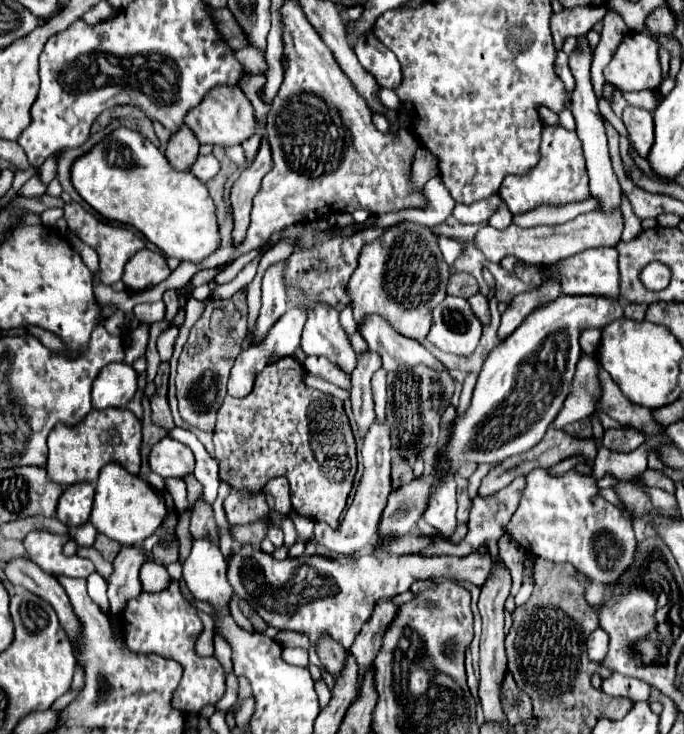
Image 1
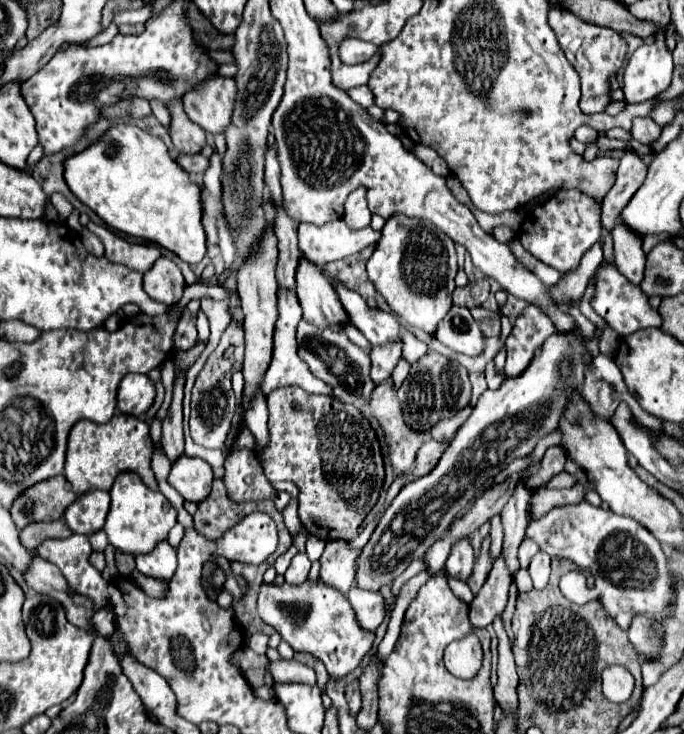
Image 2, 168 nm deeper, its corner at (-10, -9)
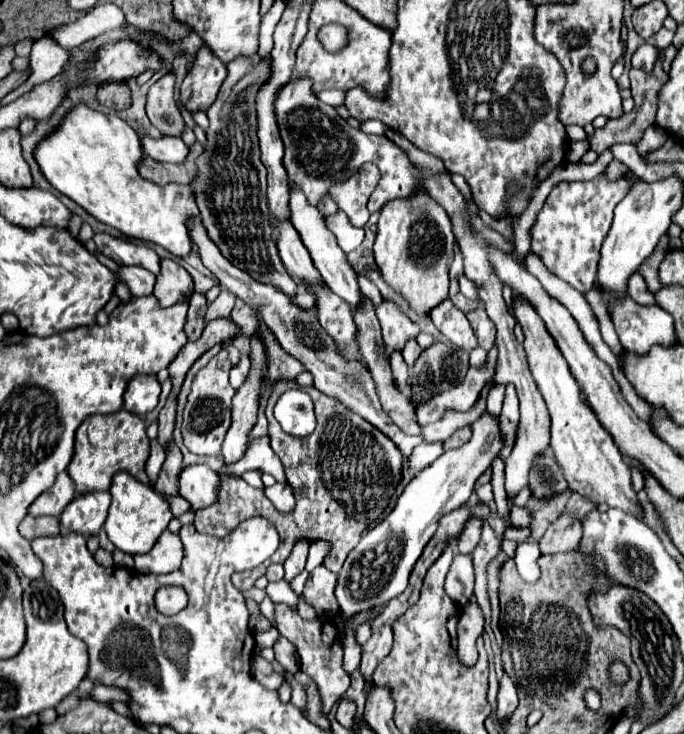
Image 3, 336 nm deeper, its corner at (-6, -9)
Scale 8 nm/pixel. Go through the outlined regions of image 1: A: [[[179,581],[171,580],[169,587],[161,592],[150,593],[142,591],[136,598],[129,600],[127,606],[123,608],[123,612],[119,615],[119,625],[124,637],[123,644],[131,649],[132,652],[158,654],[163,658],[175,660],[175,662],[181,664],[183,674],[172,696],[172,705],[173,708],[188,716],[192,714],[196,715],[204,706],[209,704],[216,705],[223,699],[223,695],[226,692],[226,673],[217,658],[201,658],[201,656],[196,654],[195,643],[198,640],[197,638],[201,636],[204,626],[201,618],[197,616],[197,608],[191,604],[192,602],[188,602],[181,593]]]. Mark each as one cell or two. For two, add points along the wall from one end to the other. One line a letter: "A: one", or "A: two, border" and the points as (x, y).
A: one

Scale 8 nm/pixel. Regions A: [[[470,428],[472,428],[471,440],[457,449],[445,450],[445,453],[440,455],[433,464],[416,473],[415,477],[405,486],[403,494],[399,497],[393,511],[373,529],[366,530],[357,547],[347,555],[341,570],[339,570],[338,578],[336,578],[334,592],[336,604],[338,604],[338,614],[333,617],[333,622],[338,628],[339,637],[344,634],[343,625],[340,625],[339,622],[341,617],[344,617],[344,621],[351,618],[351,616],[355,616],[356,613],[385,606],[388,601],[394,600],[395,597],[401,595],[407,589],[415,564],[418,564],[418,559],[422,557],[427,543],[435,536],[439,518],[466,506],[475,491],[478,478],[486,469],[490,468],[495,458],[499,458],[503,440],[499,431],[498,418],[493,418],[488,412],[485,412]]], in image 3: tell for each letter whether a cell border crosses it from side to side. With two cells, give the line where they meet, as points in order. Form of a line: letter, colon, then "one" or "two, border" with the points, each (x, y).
A: one

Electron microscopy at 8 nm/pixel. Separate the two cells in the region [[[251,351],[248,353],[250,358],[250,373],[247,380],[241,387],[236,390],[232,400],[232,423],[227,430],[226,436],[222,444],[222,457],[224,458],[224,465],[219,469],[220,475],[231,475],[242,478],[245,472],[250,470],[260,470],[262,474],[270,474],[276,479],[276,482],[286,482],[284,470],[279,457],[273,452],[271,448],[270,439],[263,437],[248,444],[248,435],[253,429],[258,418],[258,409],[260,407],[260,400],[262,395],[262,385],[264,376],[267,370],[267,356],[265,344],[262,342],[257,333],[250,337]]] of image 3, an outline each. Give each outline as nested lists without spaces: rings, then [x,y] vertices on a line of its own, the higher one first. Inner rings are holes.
[[[257,333],[250,337],[251,351],[248,353],[250,358],[250,373],[247,376],[247,380],[241,387],[236,390],[232,400],[232,423],[227,430],[226,436],[222,444],[222,457],[224,458],[224,464],[234,464],[239,462],[244,457],[246,450],[248,450],[248,435],[253,429],[255,422],[258,418],[258,409],[260,407],[260,400],[262,395],[262,385],[264,376],[267,370],[267,356],[265,350],[265,344],[262,342],[260,336]]]
[[[263,437],[250,443],[244,457],[239,462],[224,464],[218,473],[242,478],[243,474],[250,470],[260,470],[262,474],[273,476],[276,482],[286,482],[282,463],[273,452],[268,437]]]

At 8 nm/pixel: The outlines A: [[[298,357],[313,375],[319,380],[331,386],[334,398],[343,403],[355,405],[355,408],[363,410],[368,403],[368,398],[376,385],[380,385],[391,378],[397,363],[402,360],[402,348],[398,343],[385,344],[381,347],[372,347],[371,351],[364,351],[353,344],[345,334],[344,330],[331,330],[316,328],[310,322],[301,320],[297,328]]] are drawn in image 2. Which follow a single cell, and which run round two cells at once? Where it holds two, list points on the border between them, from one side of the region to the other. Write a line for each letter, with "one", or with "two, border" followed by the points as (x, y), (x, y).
A: two, border (370, 352), (369, 377), (375, 385)

